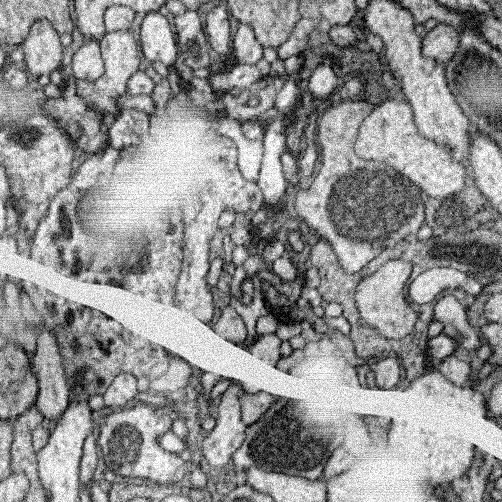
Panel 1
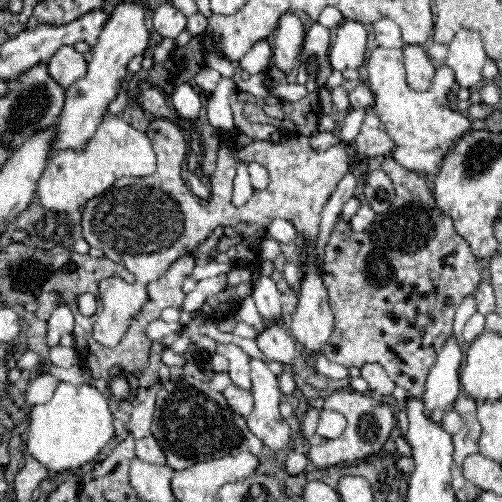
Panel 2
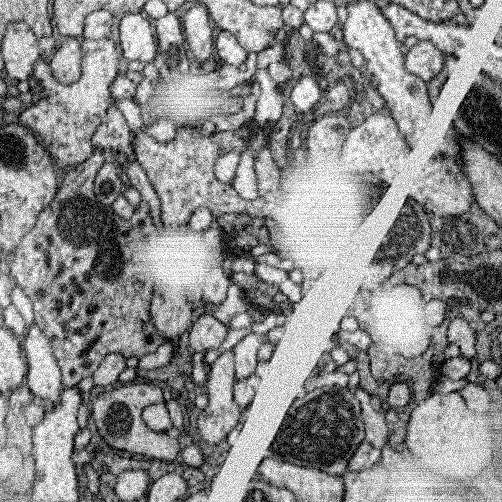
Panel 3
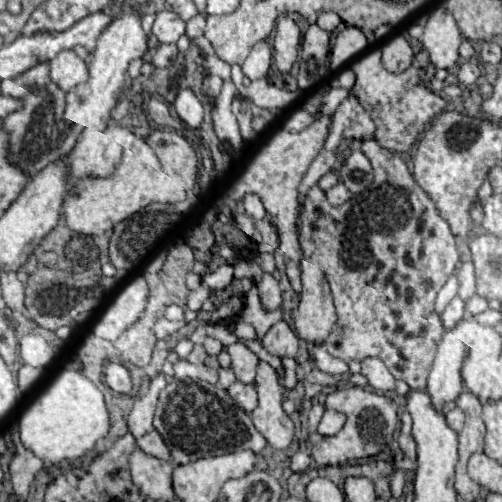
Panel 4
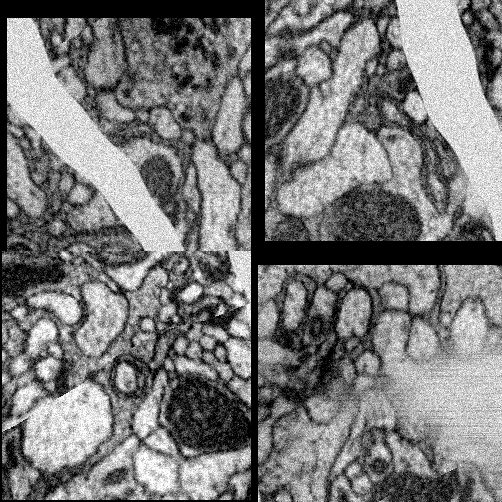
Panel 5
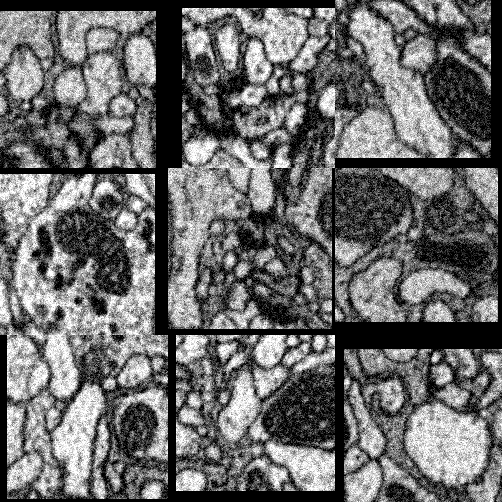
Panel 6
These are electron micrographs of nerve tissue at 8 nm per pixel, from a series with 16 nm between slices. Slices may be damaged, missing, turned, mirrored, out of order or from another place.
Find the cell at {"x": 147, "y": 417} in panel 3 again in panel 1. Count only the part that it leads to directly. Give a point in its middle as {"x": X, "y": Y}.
{"x": 170, "y": 443}

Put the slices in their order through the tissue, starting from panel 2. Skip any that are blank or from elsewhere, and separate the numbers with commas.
2, 3, 4, 5, 1, 6

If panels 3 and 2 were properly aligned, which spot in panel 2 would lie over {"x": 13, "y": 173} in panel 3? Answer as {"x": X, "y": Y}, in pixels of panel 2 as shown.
{"x": 479, "y": 178}

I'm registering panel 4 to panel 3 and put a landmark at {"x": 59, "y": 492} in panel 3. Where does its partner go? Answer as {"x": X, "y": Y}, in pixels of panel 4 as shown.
{"x": 430, "y": 499}

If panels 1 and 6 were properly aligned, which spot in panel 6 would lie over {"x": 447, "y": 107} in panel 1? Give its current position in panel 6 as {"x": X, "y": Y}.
{"x": 427, "y": 116}

